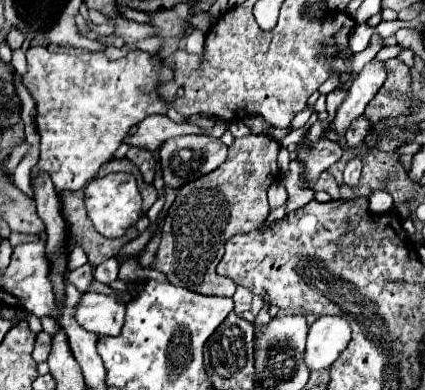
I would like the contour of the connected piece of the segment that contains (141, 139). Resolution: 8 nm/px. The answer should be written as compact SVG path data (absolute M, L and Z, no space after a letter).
M148 115L138 131L134 135L128 135L124 139L124 143L130 143L130 145L136 145L136 147L146 147L150 151L154 151L160 143L164 143L166 139L174 137L174 135L186 135L186 134L203 134L210 135L210 130L202 130L197 125L190 124L188 122L175 123L170 121L168 115Z

